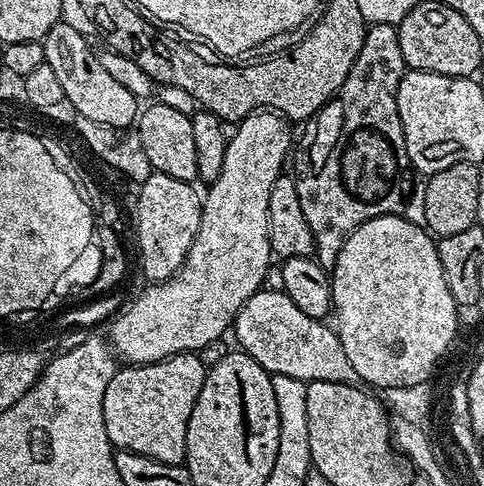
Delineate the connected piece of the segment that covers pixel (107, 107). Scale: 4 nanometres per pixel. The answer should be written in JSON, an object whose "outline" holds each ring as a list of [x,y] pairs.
{"outline":[[[65,19],[57,21],[43,38],[45,64],[49,65],[51,71],[55,71],[55,75],[59,78],[67,105],[74,109],[72,112],[76,116],[86,117],[95,123],[103,123],[107,127],[119,127],[120,129],[130,128],[139,116],[139,100],[111,76],[110,72],[102,66],[95,50],[93,51],[92,47],[85,42],[84,35],[75,26],[68,25],[67,21]]]}

